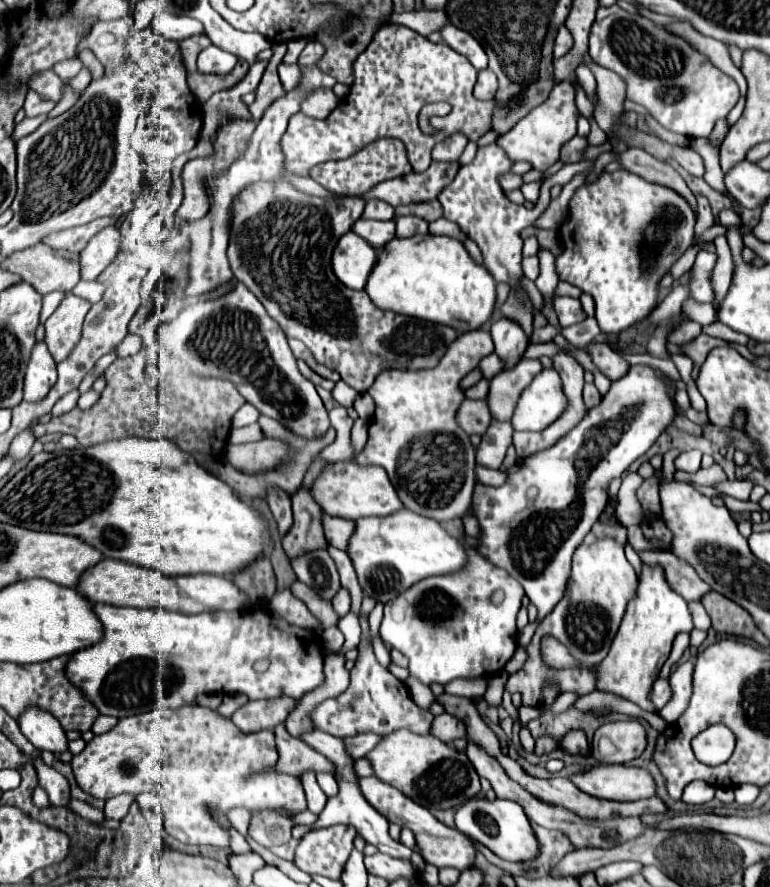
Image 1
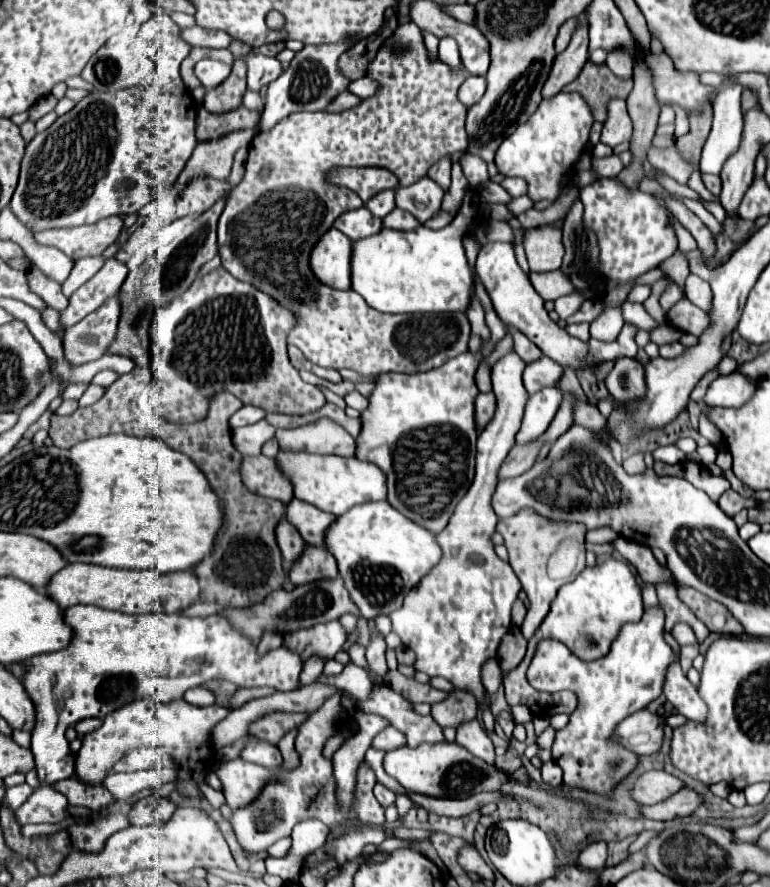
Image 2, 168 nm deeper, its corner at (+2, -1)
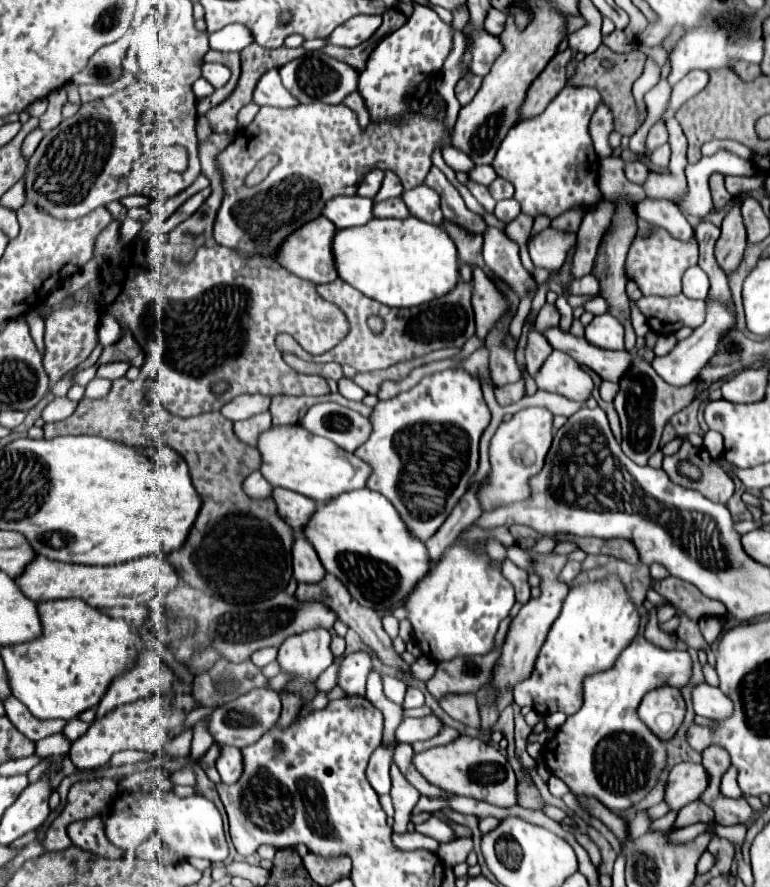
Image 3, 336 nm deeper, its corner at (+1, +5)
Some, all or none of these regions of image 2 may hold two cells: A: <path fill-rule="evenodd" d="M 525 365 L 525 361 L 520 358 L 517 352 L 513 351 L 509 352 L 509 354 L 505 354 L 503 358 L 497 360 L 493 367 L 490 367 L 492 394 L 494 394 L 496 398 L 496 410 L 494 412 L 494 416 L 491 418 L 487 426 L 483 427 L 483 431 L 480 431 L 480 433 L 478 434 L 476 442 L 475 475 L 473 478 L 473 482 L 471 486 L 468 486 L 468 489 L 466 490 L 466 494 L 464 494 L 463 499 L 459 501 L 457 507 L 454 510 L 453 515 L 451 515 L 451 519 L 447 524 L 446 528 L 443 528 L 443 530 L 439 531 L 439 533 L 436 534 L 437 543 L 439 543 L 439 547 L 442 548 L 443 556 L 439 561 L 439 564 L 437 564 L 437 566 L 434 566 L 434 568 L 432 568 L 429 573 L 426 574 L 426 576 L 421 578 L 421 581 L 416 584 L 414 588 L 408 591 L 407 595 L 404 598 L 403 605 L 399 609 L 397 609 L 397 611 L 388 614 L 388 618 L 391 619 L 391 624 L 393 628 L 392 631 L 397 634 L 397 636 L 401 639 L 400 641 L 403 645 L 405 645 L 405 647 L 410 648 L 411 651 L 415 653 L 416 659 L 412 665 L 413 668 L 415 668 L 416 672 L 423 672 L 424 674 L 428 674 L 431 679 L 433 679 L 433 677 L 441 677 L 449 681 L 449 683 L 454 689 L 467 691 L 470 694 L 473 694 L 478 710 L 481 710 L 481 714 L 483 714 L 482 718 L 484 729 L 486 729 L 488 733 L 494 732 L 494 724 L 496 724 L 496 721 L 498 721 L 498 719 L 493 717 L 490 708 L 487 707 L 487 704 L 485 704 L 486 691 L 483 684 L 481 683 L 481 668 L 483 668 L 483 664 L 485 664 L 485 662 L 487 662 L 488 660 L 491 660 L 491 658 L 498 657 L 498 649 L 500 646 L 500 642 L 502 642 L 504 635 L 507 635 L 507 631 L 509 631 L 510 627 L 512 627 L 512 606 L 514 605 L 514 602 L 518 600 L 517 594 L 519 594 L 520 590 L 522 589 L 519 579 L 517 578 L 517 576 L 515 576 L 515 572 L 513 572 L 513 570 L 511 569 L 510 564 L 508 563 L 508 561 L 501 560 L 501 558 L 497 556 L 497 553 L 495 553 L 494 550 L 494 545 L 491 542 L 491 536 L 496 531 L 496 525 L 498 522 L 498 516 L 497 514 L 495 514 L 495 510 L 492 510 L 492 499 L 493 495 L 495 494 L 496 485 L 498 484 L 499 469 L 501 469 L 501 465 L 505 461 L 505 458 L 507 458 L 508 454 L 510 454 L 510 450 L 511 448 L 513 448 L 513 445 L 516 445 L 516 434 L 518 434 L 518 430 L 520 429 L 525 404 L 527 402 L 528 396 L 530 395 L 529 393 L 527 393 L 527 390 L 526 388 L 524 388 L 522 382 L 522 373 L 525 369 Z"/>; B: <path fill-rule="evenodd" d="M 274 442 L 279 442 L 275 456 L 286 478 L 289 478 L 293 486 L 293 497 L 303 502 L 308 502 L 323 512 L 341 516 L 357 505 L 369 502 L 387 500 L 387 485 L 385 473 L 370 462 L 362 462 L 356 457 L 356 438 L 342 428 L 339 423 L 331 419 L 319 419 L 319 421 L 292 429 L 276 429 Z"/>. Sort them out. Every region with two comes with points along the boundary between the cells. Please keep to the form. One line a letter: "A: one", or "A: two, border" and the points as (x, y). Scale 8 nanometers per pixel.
A: one
B: two, border (277, 451), (306, 451), (355, 457)

